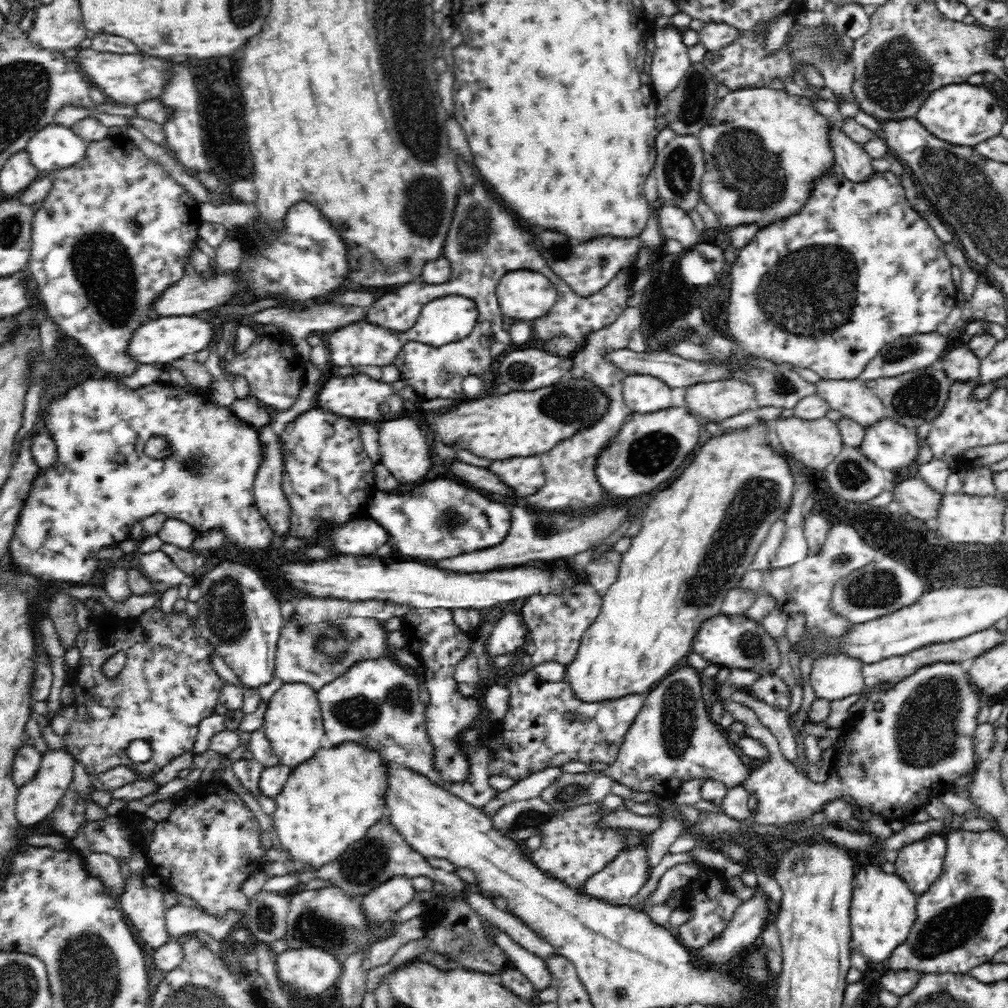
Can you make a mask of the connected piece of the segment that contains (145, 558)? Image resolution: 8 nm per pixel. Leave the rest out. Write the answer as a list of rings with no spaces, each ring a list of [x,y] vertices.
[[[162,549],[149,553],[140,553],[140,568],[151,581],[164,582],[168,586],[183,584],[186,577],[174,561]]]

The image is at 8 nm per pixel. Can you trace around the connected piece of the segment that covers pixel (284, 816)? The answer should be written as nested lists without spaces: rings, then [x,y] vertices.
[[[345,743],[342,747],[326,744],[308,763],[292,769],[282,790],[274,797],[276,808],[271,816],[274,831],[279,836],[278,842],[282,850],[288,852],[290,860],[296,862],[296,868],[302,866],[310,872],[316,872],[332,864],[387,815],[384,800],[387,787],[385,766],[386,763],[380,759],[380,755],[360,745]]]

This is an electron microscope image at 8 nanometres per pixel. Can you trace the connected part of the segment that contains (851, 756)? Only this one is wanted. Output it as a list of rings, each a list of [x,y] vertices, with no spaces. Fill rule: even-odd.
[[[938,661],[922,665],[922,668],[918,668],[914,674],[899,682],[892,690],[874,692],[868,696],[860,715],[851,719],[841,730],[842,740],[834,746],[836,754],[829,770],[828,780],[822,784],[811,781],[801,772],[797,764],[783,758],[779,741],[770,729],[766,729],[760,723],[751,709],[740,707],[740,704],[731,702],[729,698],[723,696],[718,696],[717,701],[737,721],[747,725],[744,735],[750,735],[761,741],[771,753],[769,760],[749,771],[749,776],[743,782],[750,794],[757,796],[754,823],[784,826],[792,822],[798,826],[800,822],[822,812],[828,800],[842,798],[844,794],[872,813],[888,821],[896,820],[909,816],[915,810],[924,807],[934,796],[951,789],[958,778],[966,774],[972,775],[979,761],[974,734],[980,725],[978,721],[982,699],[982,693],[971,680],[968,664],[958,661]]]

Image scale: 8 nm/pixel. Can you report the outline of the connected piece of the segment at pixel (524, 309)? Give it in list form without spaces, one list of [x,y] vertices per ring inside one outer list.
[[[511,271],[496,287],[497,299],[504,316],[532,322],[550,312],[556,304],[556,288],[538,272]]]

